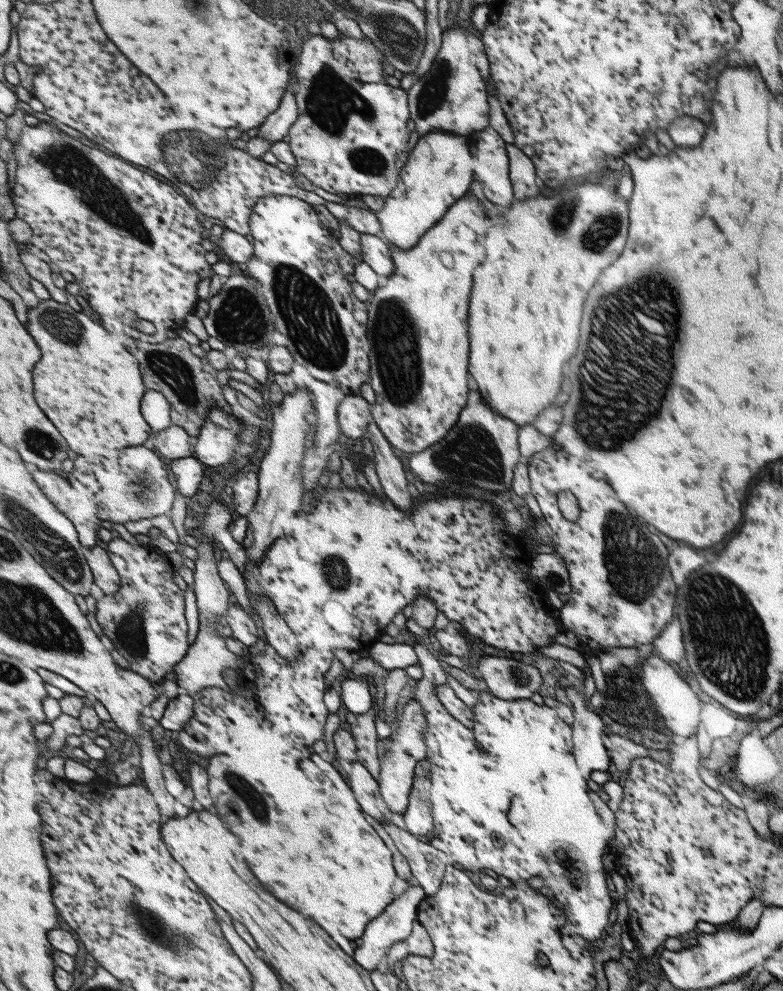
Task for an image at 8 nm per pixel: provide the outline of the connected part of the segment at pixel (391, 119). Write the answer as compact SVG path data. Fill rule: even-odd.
M316 34L304 43L302 54L298 58L300 116L289 135L290 144L297 156L297 170L313 184L334 194L371 194L386 199L399 184L401 172L409 162L408 122L412 118L412 112L408 96L404 90L388 84L368 83L351 78L348 71L339 65L334 47L326 37Z

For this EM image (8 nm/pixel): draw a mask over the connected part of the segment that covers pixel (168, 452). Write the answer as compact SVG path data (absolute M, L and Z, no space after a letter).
M173 424L168 430L154 432L145 444L148 448L157 448L167 461L194 457L199 438L192 436L183 426Z

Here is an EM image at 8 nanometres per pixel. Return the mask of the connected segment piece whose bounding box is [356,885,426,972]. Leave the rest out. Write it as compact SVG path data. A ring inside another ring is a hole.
M420 885L403 886L399 890L396 900L391 902L390 906L388 906L378 918L374 918L374 920L366 926L364 936L360 938L360 940L362 940L360 950L356 952L356 960L359 961L365 969L370 972L370 970L382 968L388 949L393 944L406 940L406 938L412 934L414 921L417 920L418 905L425 896L425 892Z

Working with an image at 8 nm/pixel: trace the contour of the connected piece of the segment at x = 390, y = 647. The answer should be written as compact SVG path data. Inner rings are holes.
M376 640L368 650L369 657L385 669L411 667L419 664L418 655L412 646L406 643L382 643Z

